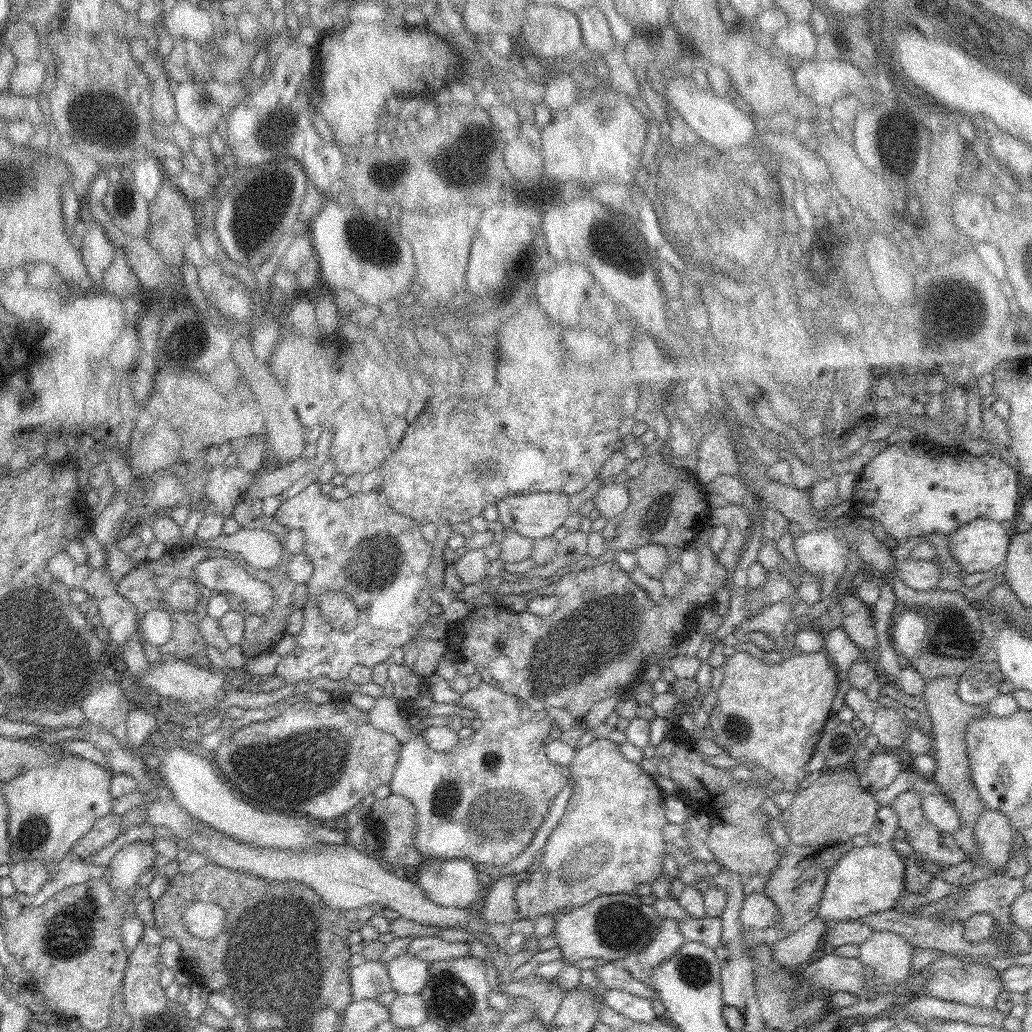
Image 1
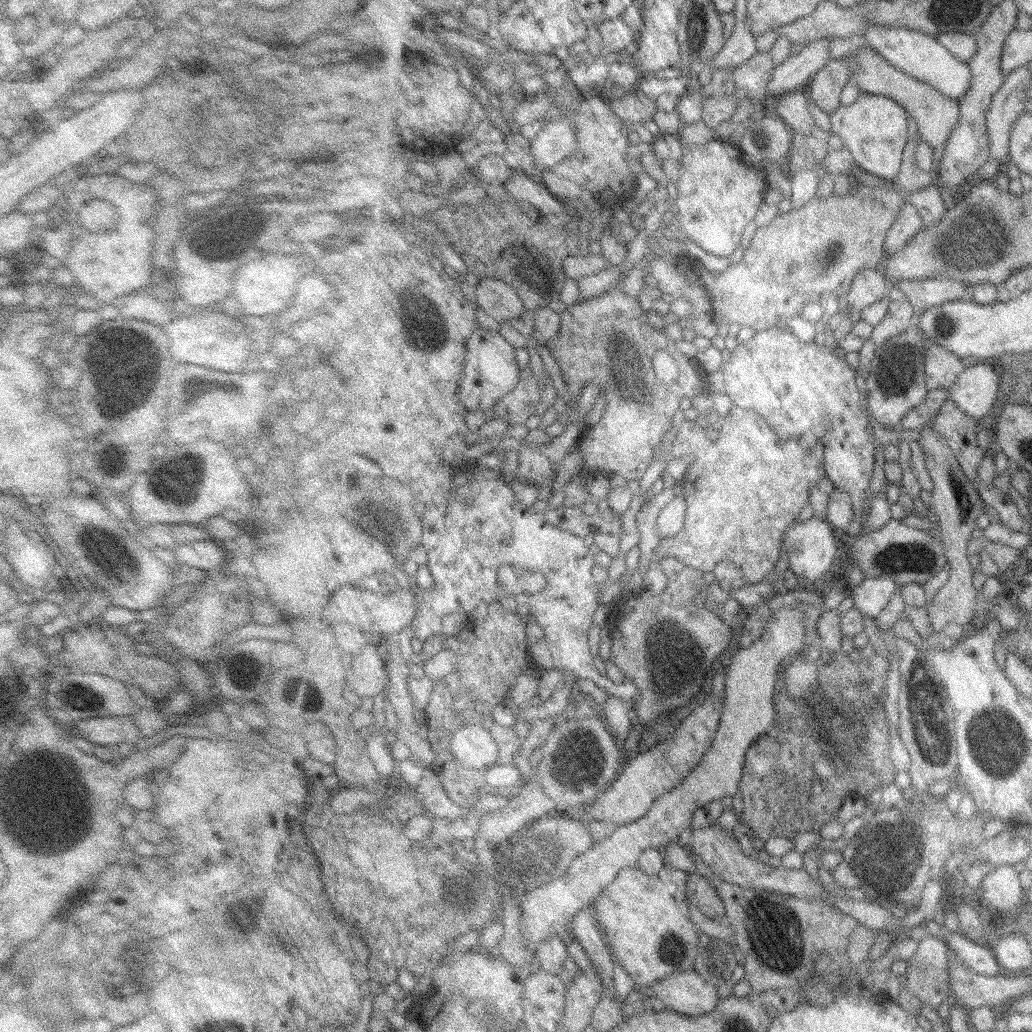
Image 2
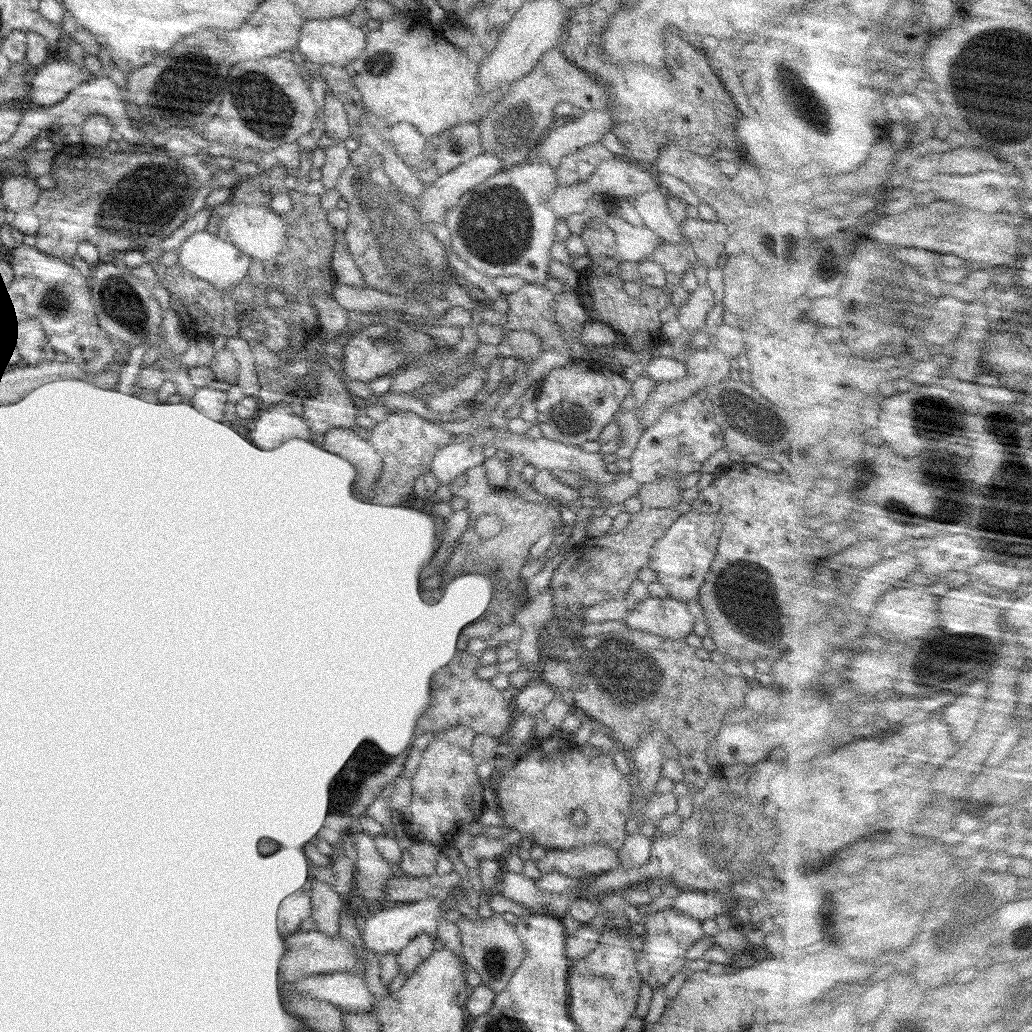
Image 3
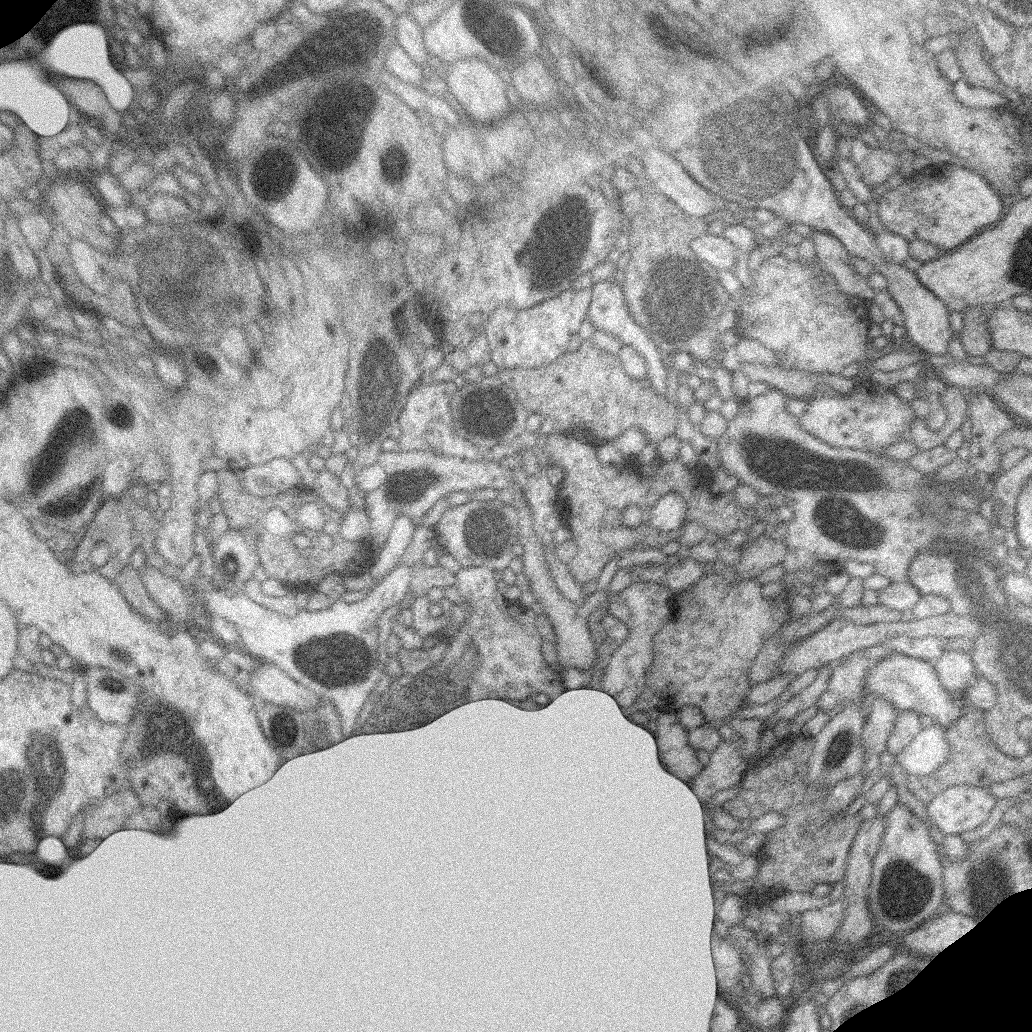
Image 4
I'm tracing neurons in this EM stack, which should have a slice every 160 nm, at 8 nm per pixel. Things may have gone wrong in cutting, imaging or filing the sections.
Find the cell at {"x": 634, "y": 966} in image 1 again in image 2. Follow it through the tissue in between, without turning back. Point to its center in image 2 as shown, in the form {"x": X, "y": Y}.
{"x": 942, "y": 368}

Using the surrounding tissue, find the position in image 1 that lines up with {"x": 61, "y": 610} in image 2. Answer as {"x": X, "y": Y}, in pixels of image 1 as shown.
{"x": 201, "y": 159}

